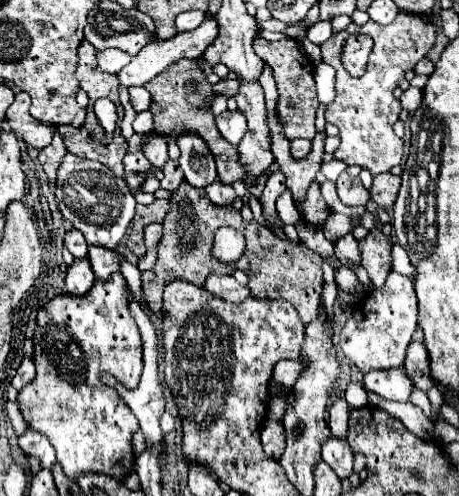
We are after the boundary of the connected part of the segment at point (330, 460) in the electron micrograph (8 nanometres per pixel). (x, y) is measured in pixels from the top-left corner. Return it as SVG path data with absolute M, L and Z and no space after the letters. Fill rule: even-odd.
M329 438L323 442L321 458L333 468L339 478L349 478L353 472L353 450L345 438Z

